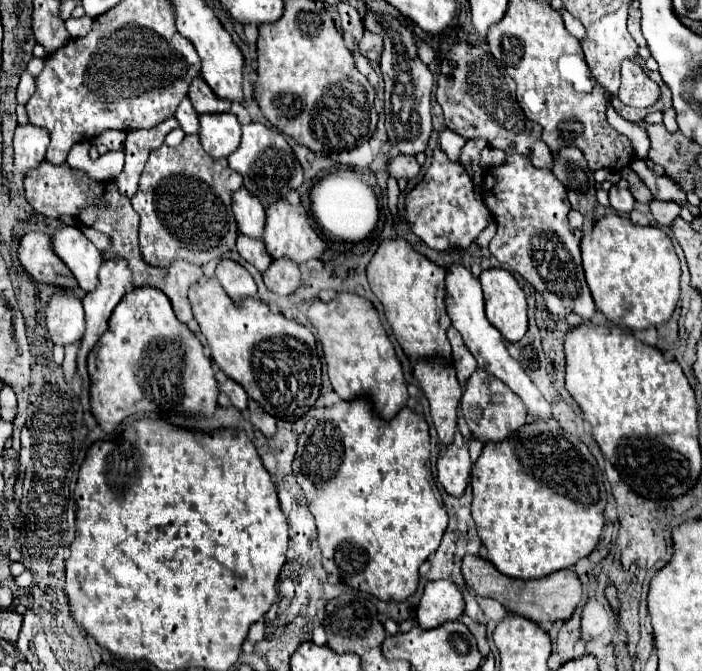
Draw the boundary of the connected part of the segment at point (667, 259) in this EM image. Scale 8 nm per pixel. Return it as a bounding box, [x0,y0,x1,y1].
[581,214,679,330]

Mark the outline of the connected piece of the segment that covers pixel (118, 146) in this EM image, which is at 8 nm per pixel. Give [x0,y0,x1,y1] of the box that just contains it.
[93,130,125,150]

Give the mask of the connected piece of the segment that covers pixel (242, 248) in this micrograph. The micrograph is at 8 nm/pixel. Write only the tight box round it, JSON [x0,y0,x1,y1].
[237,234,273,272]

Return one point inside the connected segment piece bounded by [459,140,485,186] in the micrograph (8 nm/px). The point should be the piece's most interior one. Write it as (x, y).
(469, 157)

